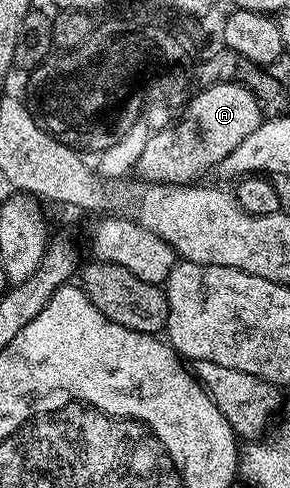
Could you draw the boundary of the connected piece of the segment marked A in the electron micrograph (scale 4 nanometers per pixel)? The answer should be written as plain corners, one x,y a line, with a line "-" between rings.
220,81
217,85
207,85
190,98
187,114
153,136
145,144
137,166
147,183
156,185
190,185
198,182
202,173
214,170
242,139
247,129
257,130
265,113
254,93
242,83

